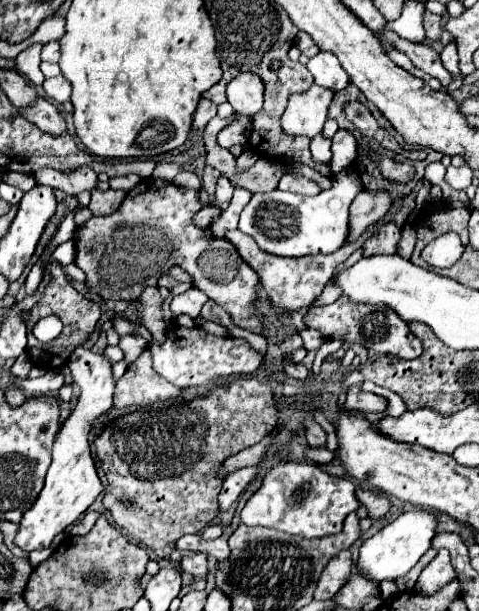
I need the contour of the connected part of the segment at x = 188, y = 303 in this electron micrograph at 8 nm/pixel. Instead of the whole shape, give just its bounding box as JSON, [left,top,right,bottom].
[171,287,207,317]

